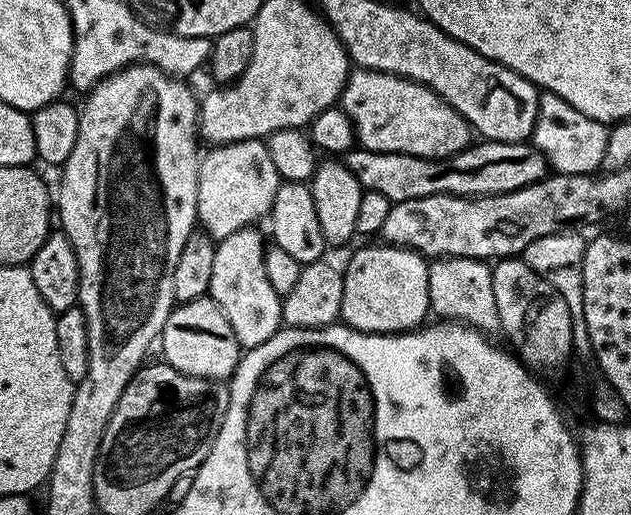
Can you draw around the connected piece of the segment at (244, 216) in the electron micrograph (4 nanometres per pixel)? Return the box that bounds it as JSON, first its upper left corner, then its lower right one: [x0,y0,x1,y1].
[196,140,281,243]

